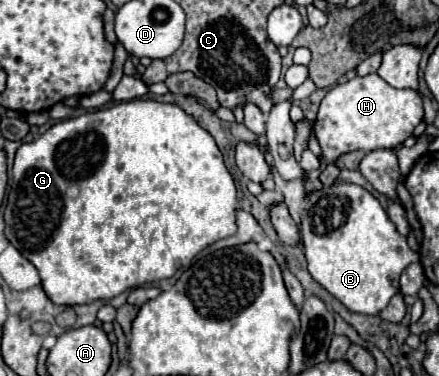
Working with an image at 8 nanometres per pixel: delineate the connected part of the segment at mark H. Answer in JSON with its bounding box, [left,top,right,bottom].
[313,74,423,162]

